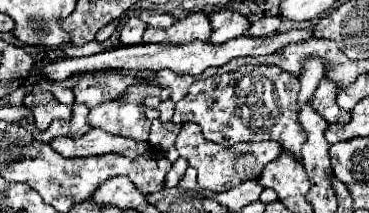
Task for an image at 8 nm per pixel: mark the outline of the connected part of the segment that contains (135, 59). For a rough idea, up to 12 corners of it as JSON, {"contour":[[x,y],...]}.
{"contour":[[310,29],[240,35],[222,45],[110,47],[44,67],[60,81],[100,69],[198,75],[240,55],[270,55],[310,39]]}

